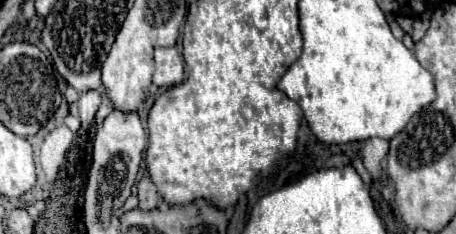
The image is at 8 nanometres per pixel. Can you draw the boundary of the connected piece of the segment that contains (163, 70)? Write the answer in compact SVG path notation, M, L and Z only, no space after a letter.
M156 47L154 51L154 77L158 87L172 87L184 79L184 57L176 47Z

